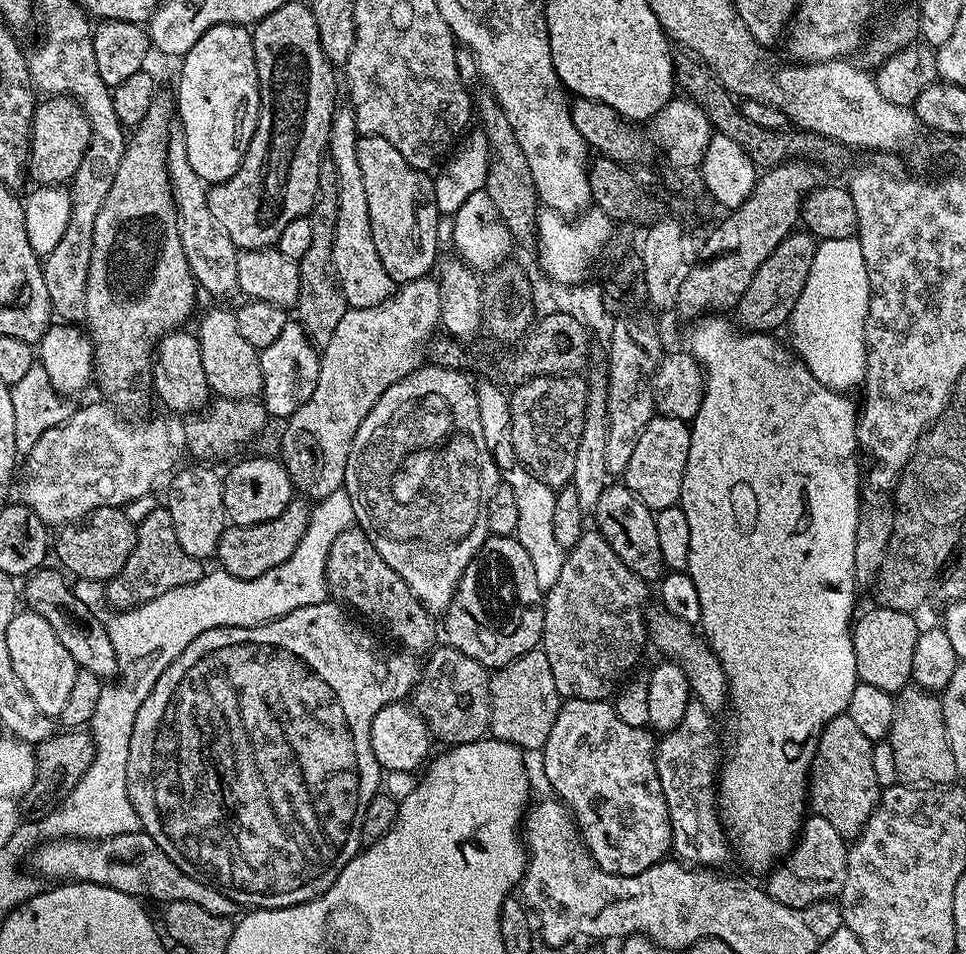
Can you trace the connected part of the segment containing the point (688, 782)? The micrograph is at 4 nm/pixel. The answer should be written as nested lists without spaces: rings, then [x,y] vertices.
[[[699,702],[684,706],[680,723],[659,737],[656,769],[672,831],[671,851],[689,866],[719,869],[730,856],[730,836],[718,815],[718,756],[709,712]]]

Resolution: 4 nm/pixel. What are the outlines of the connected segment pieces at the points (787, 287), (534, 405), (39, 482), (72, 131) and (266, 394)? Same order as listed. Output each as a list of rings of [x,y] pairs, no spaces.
[[[793,230],[758,266],[754,278],[750,278],[750,286],[746,286],[746,290],[734,305],[737,316],[735,319],[745,329],[771,333],[776,330],[772,328],[780,328],[783,324],[785,327],[789,323],[794,306],[802,294],[802,286],[805,285],[806,278],[809,276],[816,245],[812,234],[804,230]]]
[[[569,374],[567,376],[558,375],[542,375],[535,376],[534,379],[527,380],[526,383],[517,385],[509,395],[511,402],[511,434],[510,440],[513,442],[514,454],[517,455],[519,464],[524,470],[528,471],[534,476],[534,478],[541,480],[546,487],[559,490],[571,481],[572,475],[574,474],[574,454],[578,454],[578,442],[582,436],[582,426],[585,422],[585,406],[587,404],[587,389],[588,384],[585,383],[581,375]]]
[[[102,402],[76,408],[61,426],[46,430],[27,453],[26,466],[30,478],[26,482],[24,502],[49,527],[61,528],[79,523],[100,508],[127,507],[126,504],[144,497],[158,478],[173,471],[176,446],[164,423],[138,418],[131,425],[122,420],[121,411],[115,405]]]
[[[53,96],[37,103],[32,122],[30,172],[36,175],[40,186],[64,186],[76,177],[78,166],[84,160],[88,143],[92,137],[92,123],[86,118],[84,108],[70,96]]]
[[[290,320],[282,328],[278,338],[259,353],[259,366],[262,368],[264,380],[260,396],[264,408],[271,417],[286,420],[309,400],[317,386],[320,373],[319,351],[302,330],[299,321]]]

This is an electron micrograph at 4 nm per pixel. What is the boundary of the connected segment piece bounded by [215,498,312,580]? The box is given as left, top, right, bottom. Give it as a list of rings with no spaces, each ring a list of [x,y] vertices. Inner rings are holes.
[[[294,498],[278,514],[278,518],[270,518],[270,522],[261,524],[232,524],[225,527],[222,538],[216,547],[215,559],[220,560],[219,567],[229,572],[234,578],[249,580],[262,578],[266,570],[274,570],[274,566],[282,566],[294,550],[298,550],[298,542],[302,542],[302,534],[306,534],[306,526],[312,517],[312,508],[304,498]]]

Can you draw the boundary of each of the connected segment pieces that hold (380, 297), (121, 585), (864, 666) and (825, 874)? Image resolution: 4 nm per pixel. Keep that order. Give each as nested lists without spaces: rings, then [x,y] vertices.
[[[340,106],[332,115],[332,125],[328,130],[327,155],[336,172],[338,186],[338,220],[334,226],[332,242],[332,270],[340,284],[342,294],[349,308],[369,308],[386,302],[394,291],[394,282],[378,258],[370,226],[370,206],[366,206],[366,186],[362,183],[362,170],[358,167],[356,142],[356,115],[351,107]]]
[[[160,506],[153,512],[146,513],[144,521],[139,521],[136,530],[136,545],[134,550],[130,550],[130,558],[126,558],[126,566],[122,566],[120,573],[107,581],[107,603],[109,605],[112,603],[111,607],[116,610],[137,608],[154,598],[158,598],[158,594],[166,594],[166,590],[174,590],[178,586],[193,584],[202,575],[200,568],[202,568],[201,561],[195,560],[193,556],[186,554],[186,550],[182,550],[182,546],[178,542],[178,534],[174,534],[174,518],[170,518],[167,507]]]
[[[872,606],[869,612],[855,617],[852,625],[852,645],[859,683],[878,686],[878,690],[898,693],[907,688],[912,679],[914,646],[921,634],[916,628],[917,617],[910,612]]]
[[[812,814],[805,819],[798,839],[792,844],[790,851],[767,873],[768,884],[766,883],[766,891],[770,893],[774,899],[778,902],[782,902],[786,906],[791,908],[805,908],[811,904],[817,903],[822,900],[832,900],[833,898],[839,897],[842,886],[844,885],[844,879],[846,878],[846,866],[848,865],[848,844],[846,843],[845,837],[838,834],[838,830],[834,830],[834,826],[830,826],[830,822],[826,822],[826,818]]]

